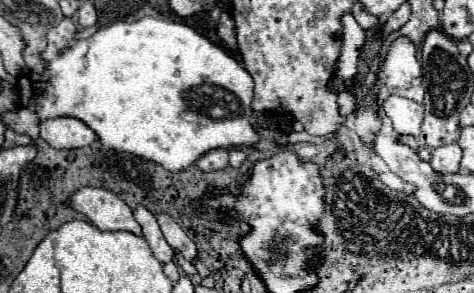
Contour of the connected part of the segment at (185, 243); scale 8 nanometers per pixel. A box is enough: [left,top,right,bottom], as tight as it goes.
[156,213,196,261]

